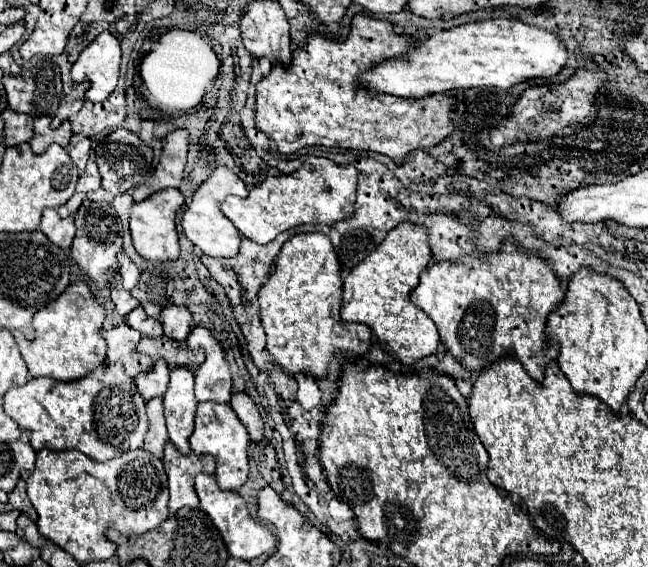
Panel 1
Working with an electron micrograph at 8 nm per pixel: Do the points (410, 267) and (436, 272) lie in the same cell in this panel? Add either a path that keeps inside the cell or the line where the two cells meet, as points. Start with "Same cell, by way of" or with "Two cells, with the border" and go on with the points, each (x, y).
Two cells, with the border (433, 261), (429, 263), (425, 272), (421, 273), (420, 283), (411, 291), (410, 298), (417, 307), (420, 307), (429, 315), (437, 326), (440, 344)

